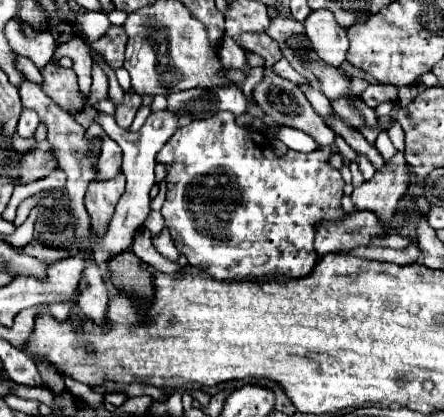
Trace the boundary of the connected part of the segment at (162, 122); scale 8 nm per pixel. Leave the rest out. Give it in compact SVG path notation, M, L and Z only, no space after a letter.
M167 109L153 111L139 131L121 129L115 123L115 119L107 113L99 113L95 117L95 123L99 123L103 127L103 131L107 133L107 137L111 137L123 149L123 175L127 177L127 189L115 207L111 225L107 227L107 235L91 241L91 257L95 257L95 261L99 261L99 263L107 263L107 261L111 261L111 257L117 257L119 253L125 253L127 249L131 249L137 229L143 227L143 223L151 211L149 209L149 191L155 183L155 175L153 175L155 155L175 135L175 131L179 129L179 123L177 123L175 113L171 113Z

